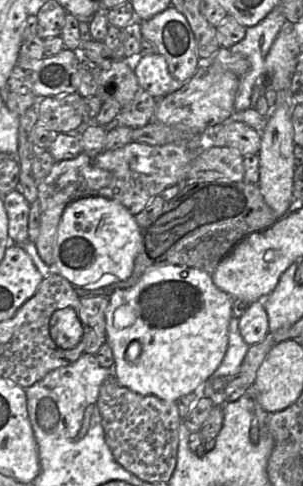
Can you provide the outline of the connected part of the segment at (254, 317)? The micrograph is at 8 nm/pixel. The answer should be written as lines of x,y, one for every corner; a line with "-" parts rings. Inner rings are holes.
263,300
250,304
248,310
238,318
238,327
247,345
256,345
264,340
269,331
269,322

